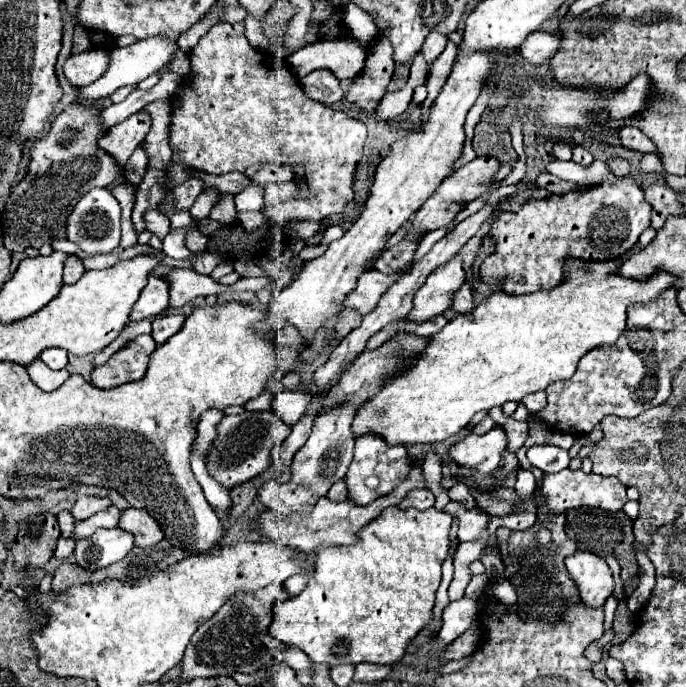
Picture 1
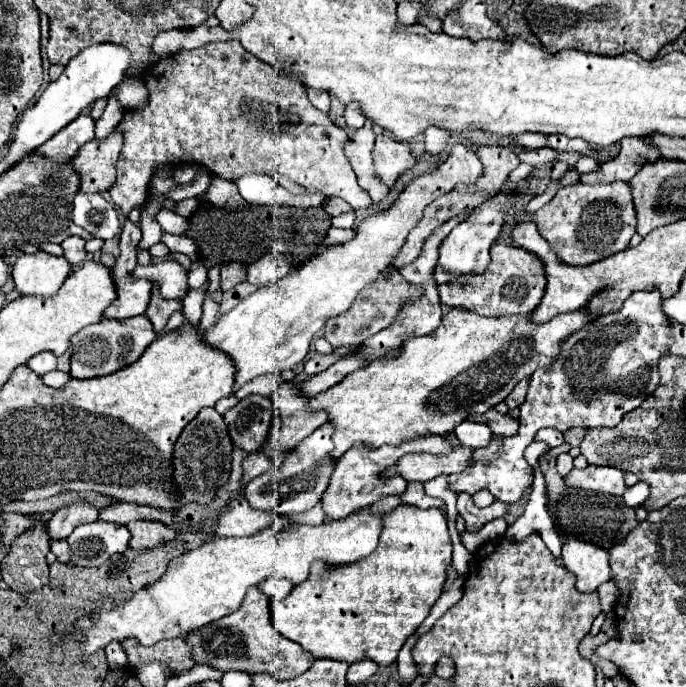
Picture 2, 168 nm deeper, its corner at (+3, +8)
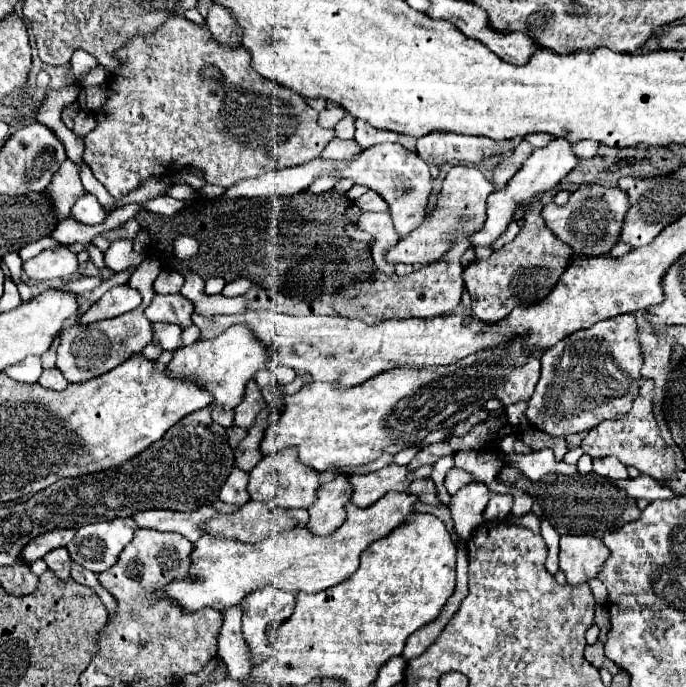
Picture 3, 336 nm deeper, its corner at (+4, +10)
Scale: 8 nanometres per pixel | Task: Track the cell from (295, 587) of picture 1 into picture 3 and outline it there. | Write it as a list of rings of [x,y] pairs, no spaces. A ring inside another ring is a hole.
[[[265,586],[265,590],[257,590],[253,594],[249,594],[243,602],[243,638],[245,644],[249,648],[249,656],[253,664],[261,664],[265,662],[265,658],[271,656],[271,646],[269,646],[269,630],[281,626],[285,620],[289,620],[289,616],[293,614],[295,608],[295,594],[279,590],[275,586]]]

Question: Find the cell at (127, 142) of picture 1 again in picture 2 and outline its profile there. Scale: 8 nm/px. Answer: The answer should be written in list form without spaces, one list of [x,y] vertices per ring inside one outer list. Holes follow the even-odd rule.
[[[114,130],[104,140],[90,140],[84,148],[80,148],[80,152],[76,152],[72,162],[82,176],[80,190],[106,192],[112,188],[122,142],[122,132]]]

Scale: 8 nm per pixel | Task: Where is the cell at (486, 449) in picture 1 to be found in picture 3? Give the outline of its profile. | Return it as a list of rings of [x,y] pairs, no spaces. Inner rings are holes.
[[[389,464],[389,466],[385,466],[377,472],[371,472],[371,474],[353,474],[349,478],[349,482],[351,482],[351,502],[359,508],[367,508],[391,490],[403,492],[403,490],[409,488],[409,484],[413,480],[429,478],[431,470],[433,470],[431,466],[421,466],[419,470],[409,472],[409,470],[405,470],[405,466]]]

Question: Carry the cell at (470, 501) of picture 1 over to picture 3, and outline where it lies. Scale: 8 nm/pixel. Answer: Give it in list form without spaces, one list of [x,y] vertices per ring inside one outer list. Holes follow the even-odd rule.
[[[493,494],[487,508],[485,508],[485,520],[503,520],[509,516],[513,506],[513,496],[509,494]]]

